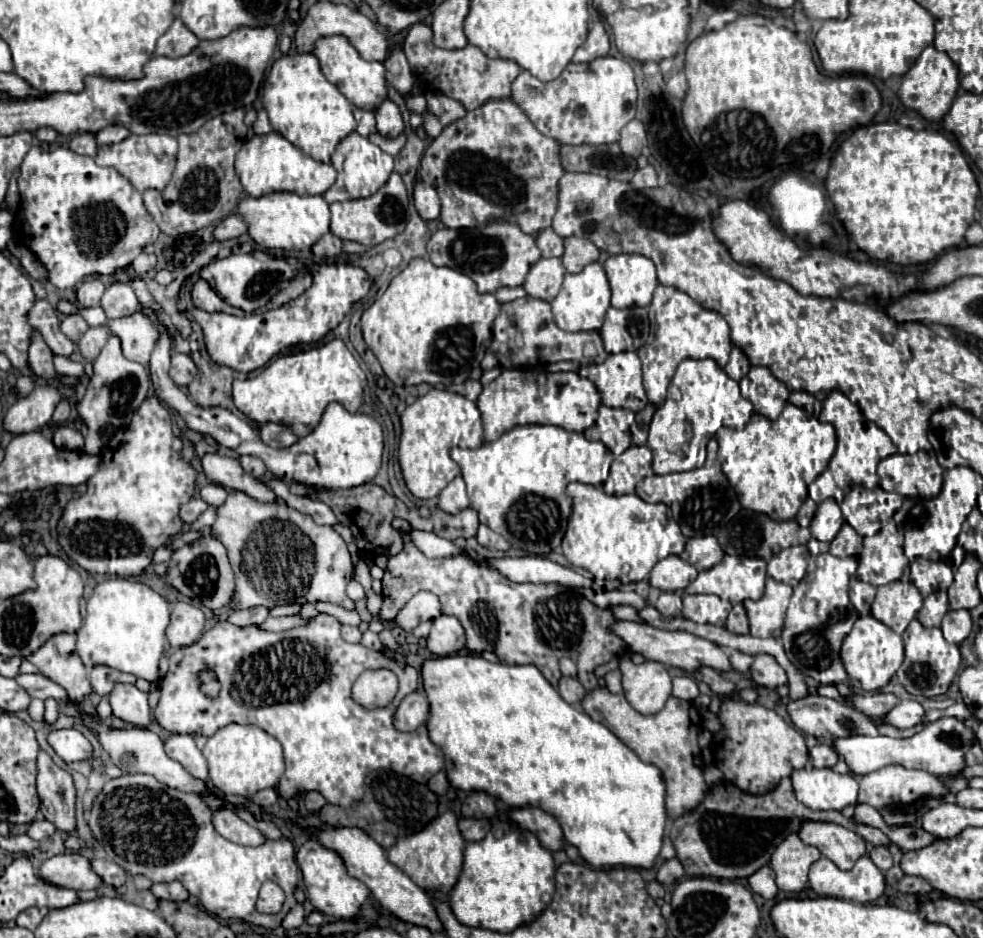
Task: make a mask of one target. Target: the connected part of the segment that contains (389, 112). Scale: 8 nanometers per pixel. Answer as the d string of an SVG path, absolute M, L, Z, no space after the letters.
M385 99L375 109L375 119L377 119L377 131L381 137L395 139L403 131L403 119L401 119L399 107L389 99Z

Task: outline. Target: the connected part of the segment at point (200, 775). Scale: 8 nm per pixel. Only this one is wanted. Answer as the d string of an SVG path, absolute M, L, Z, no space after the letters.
M171 735L165 743L165 753L173 761L181 763L185 767L185 771L189 771L195 779L207 781L207 777L209 777L207 761L205 761L203 753L197 749L191 735Z

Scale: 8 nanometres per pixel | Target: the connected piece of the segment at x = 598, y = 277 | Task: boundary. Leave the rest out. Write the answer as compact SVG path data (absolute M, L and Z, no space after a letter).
M591 263L581 273L565 275L565 281L561 285L559 295L551 301L553 319L555 319L557 327L563 329L563 331L591 331L591 329L599 329L601 323L603 323L605 311L611 305L609 299L611 299L611 291L609 291L603 267L601 267L601 263Z

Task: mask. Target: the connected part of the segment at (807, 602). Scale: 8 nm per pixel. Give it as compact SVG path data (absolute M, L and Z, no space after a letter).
M831 553L811 557L803 581L791 597L781 641L789 661L799 673L819 683L847 683L847 673L839 657L841 641L857 621L857 611L849 601L849 569L847 561Z

